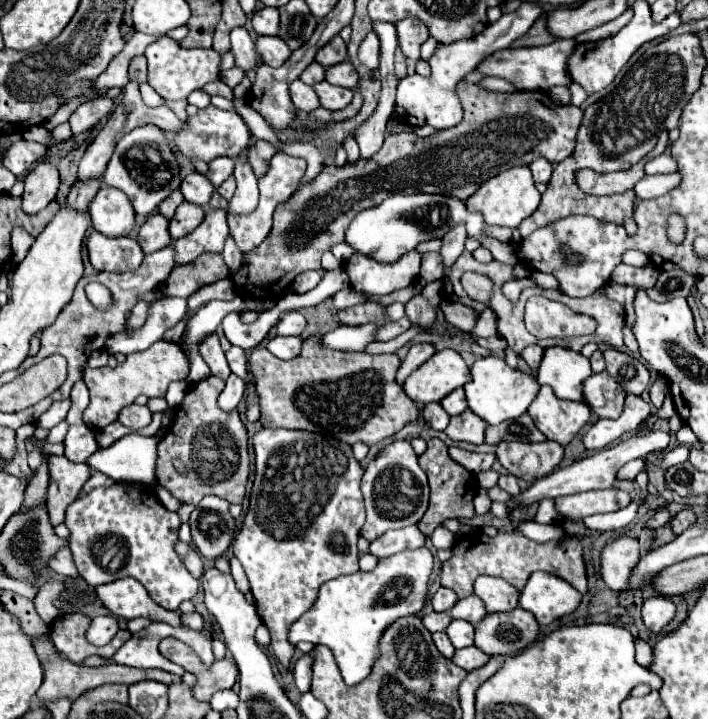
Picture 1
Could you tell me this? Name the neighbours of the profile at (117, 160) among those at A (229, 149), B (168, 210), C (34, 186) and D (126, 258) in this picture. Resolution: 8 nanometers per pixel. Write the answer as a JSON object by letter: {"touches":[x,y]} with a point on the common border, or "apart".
{"A":{"touches":[173,146]},"B":{"touches":[165,198]},"C":"apart","D":"apart"}

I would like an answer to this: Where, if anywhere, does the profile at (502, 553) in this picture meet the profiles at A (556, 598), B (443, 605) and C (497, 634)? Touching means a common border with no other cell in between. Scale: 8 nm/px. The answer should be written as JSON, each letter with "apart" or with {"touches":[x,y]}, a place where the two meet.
{"A":{"touches":[553,575]},"B":{"touches":[452,590]},"C":"apart"}

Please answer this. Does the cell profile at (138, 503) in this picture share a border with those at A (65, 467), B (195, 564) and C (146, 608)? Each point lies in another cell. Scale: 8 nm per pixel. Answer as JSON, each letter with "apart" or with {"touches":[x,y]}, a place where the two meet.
{"A":{"touches":[68,505]},"B":{"touches":[184,563]},"C":{"touches":[143,587]}}

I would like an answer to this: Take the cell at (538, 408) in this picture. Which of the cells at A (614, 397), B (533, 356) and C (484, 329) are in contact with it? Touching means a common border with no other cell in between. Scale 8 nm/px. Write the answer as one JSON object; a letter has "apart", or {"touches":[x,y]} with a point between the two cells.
{"A":{"touches":[588,406]},"B":"apart","C":"apart"}

